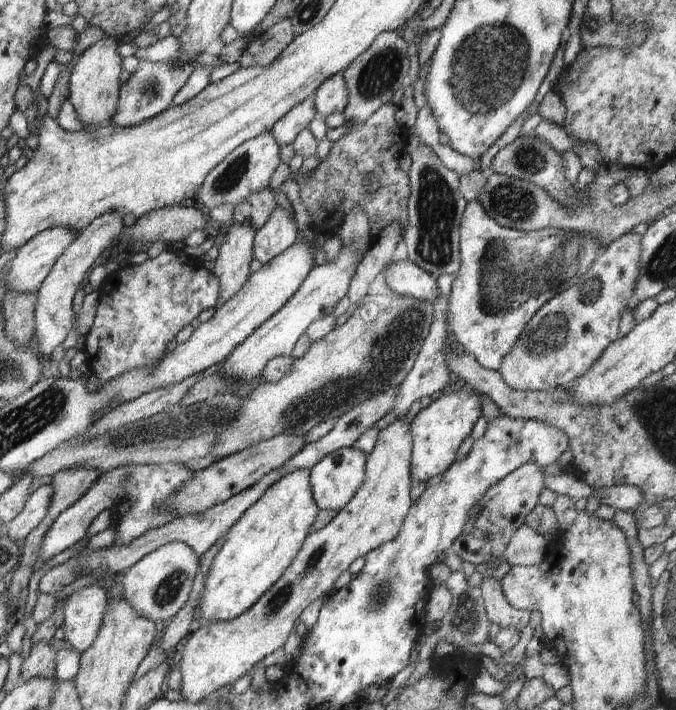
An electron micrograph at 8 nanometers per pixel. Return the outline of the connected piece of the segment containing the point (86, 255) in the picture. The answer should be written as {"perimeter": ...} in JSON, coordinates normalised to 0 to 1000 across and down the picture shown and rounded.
{"perimeter":[[[157,299],[151,304],[141,307],[121,324],[115,335],[98,349],[98,355],[83,366],[83,372],[77,375],[77,380],[53,413],[50,477],[52,489],[59,500],[77,504],[80,493],[95,483],[114,449],[114,444],[109,442],[108,437],[108,424],[114,417],[112,408],[115,408],[118,397],[124,394],[130,377],[139,372],[148,358],[176,338],[176,332],[183,323],[182,306],[175,299]]]}

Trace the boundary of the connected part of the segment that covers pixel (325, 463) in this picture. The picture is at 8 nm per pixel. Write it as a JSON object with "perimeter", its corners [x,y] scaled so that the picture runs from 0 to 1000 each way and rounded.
{"perimeter":[[[524,628],[487,638],[478,648],[473,648],[473,652],[460,661],[457,669],[457,679],[460,680],[460,690],[469,715],[497,721],[510,715],[521,706],[530,687],[537,682],[541,651],[543,641]]]}

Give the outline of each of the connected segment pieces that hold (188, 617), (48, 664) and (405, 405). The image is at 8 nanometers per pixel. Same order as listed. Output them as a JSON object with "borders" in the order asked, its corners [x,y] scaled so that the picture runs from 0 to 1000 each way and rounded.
{"borders":[[[[330,754],[299,785],[294,786],[294,803],[290,808],[278,846],[274,854],[254,870],[249,885],[238,892],[238,913],[246,921],[253,921],[257,911],[263,911],[286,889],[291,873],[291,855],[302,830],[302,817],[311,794],[333,763]]],[[[68,901],[56,907],[47,906],[44,924],[33,935],[33,959],[44,959],[47,955],[77,956],[81,954],[84,918]]],[[[678,385],[669,386],[669,392],[660,386],[660,389],[648,392],[651,414],[643,421],[641,428],[641,456],[633,473],[623,486],[621,497],[617,500],[612,517],[607,521],[602,532],[592,541],[586,562],[581,568],[581,576],[592,585],[602,583],[615,563],[624,563],[632,558],[639,558],[645,552],[660,549],[660,542],[666,535],[666,521],[658,513],[658,500],[655,499],[660,487],[660,479],[663,475],[661,466],[661,435],[666,421],[666,411],[669,410],[669,399],[678,389]]]]}

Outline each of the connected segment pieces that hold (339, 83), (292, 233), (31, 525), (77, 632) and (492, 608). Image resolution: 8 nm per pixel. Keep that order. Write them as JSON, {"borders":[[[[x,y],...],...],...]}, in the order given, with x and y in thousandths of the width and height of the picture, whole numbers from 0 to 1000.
{"borders":[[[[506,104],[487,108],[463,132],[470,163],[485,165],[493,159],[509,159],[513,144],[513,125]]],[[[410,289],[396,304],[396,313],[377,327],[374,359],[388,372],[429,349],[439,341],[441,324],[436,306],[429,296]]],[[[62,683],[53,693],[43,696],[36,717],[9,738],[10,758],[16,763],[36,762],[41,752],[46,752],[59,739],[59,735],[68,728],[77,699],[78,692],[72,683]]],[[[149,823],[130,825],[104,837],[92,854],[96,901],[121,921],[142,903],[158,862],[160,837]]],[[[714,814],[709,831],[716,845],[717,859],[723,876],[731,876],[743,883],[762,883],[763,886],[775,886],[788,868],[784,862],[769,862],[762,859],[744,839],[741,824],[737,817],[728,814]]]]}

